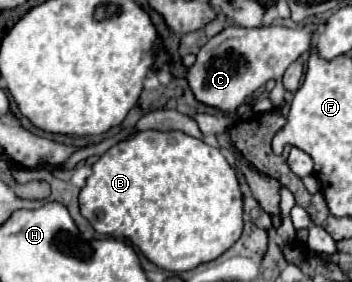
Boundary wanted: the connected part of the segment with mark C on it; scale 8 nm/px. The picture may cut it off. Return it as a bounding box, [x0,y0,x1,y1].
[187,26,311,116]

